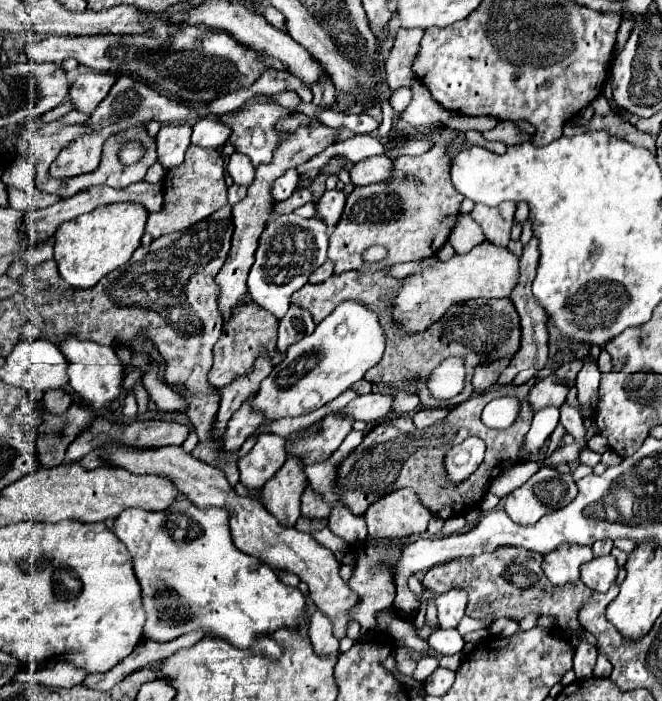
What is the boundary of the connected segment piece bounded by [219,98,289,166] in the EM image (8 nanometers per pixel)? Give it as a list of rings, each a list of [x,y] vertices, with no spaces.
[[[251,98],[245,108],[241,112],[233,112],[233,114],[223,114],[219,116],[227,126],[233,128],[233,134],[229,138],[231,144],[235,144],[237,152],[243,152],[251,158],[253,166],[257,164],[267,164],[277,148],[277,144],[281,144],[281,136],[287,134],[287,132],[279,132],[275,130],[275,122],[283,116],[287,116],[289,110],[279,106],[279,104],[259,104],[255,98]]]

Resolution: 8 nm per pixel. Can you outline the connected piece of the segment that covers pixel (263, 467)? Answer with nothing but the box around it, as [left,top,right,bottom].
[239,434,285,488]

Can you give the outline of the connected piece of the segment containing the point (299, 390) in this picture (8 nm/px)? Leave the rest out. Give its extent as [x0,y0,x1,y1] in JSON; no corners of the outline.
[251,304,385,420]

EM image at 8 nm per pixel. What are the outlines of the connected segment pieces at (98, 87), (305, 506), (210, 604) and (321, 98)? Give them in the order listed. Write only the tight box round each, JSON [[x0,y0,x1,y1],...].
[[69,72,117,114],[301,486,331,518],[113,496,305,660],[309,72,337,106]]

